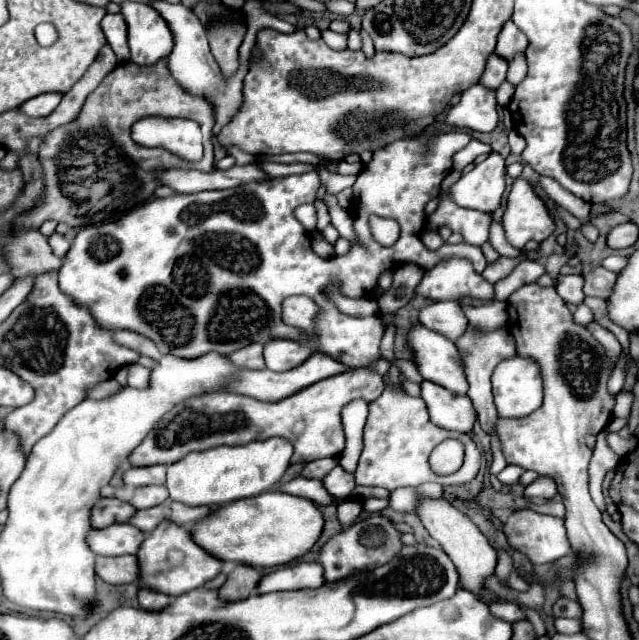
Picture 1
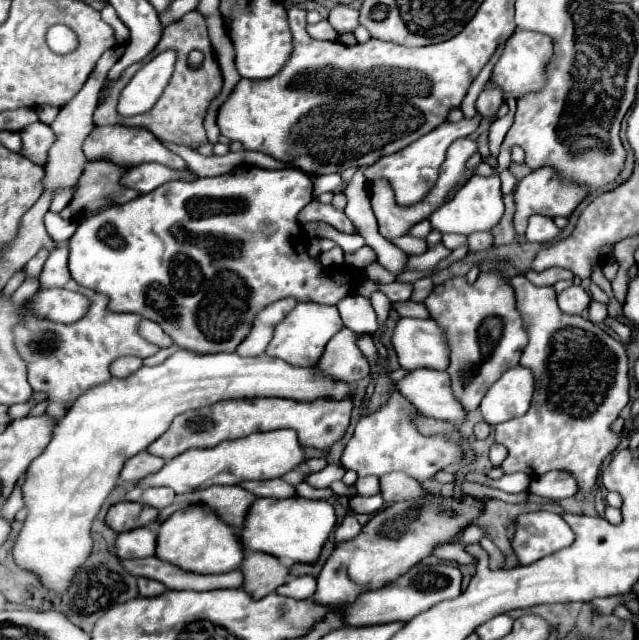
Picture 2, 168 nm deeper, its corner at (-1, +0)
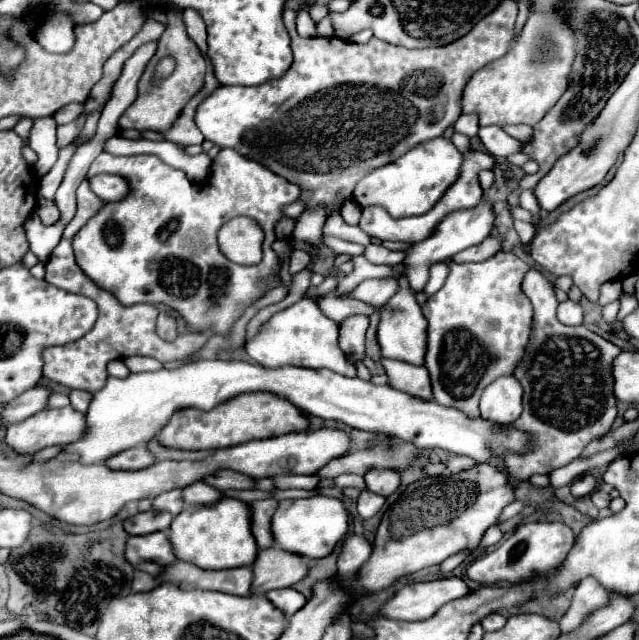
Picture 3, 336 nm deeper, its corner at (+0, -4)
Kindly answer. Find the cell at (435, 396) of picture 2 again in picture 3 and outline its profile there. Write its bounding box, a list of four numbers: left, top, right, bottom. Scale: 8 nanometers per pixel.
[383,358,431,400]

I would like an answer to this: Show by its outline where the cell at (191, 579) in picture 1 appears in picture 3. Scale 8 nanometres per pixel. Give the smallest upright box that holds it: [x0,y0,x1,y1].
[169,498,257,570]

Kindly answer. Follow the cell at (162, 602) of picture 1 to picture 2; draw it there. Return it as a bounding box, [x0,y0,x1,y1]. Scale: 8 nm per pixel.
[138,578,166,596]

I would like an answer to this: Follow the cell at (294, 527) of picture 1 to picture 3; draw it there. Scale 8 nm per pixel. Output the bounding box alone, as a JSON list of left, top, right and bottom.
[271,496,347,558]

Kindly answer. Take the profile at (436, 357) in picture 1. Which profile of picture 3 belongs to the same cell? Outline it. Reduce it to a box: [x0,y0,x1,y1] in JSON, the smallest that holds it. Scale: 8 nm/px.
[379,276,427,366]

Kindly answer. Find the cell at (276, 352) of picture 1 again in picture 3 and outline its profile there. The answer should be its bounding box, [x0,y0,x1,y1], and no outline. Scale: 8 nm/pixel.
[245,298,357,376]

